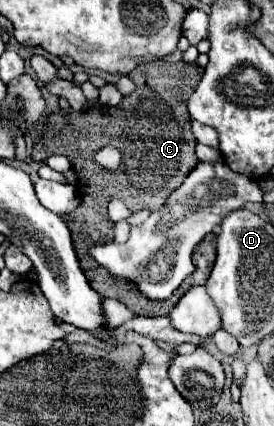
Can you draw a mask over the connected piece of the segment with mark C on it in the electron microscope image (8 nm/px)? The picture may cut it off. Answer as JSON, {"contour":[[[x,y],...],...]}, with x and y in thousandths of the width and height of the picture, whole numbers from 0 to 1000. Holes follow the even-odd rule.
{"contour":[[[566,138],[551,148],[515,148],[493,167],[471,171],[471,181],[493,195],[493,214],[464,228],[449,228],[449,237],[427,251],[391,251],[391,256],[339,256],[339,261],[296,261],[274,265],[259,261],[252,270],[208,261],[193,270],[179,270],[172,279],[172,303],[150,317],[150,326],[135,331],[135,340],[113,354],[113,373],[135,383],[157,383],[179,364],[237,364],[266,397],[281,401],[288,415],[288,453],[296,453],[296,477],[281,486],[274,500],[245,505],[245,519],[266,523],[318,523],[339,528],[347,538],[369,542],[383,566],[412,561],[412,538],[405,533],[376,533],[376,491],[391,486],[398,467],[434,462],[442,472],[456,472],[456,481],[471,486],[471,495],[515,495],[515,491],[544,491],[544,495],[573,495],[617,462],[617,453],[653,439],[668,430],[668,420],[697,406],[697,397],[719,387],[719,364],[712,364],[712,322],[697,312],[697,275],[682,261],[682,232],[690,223],[712,214],[719,195],[734,190],[741,162],[704,153],[704,148],[602,148],[588,138]],[[376,340],[420,340],[442,359],[449,359],[449,383],[427,401],[383,401],[376,392],[361,392],[332,364],[369,350]]]}

